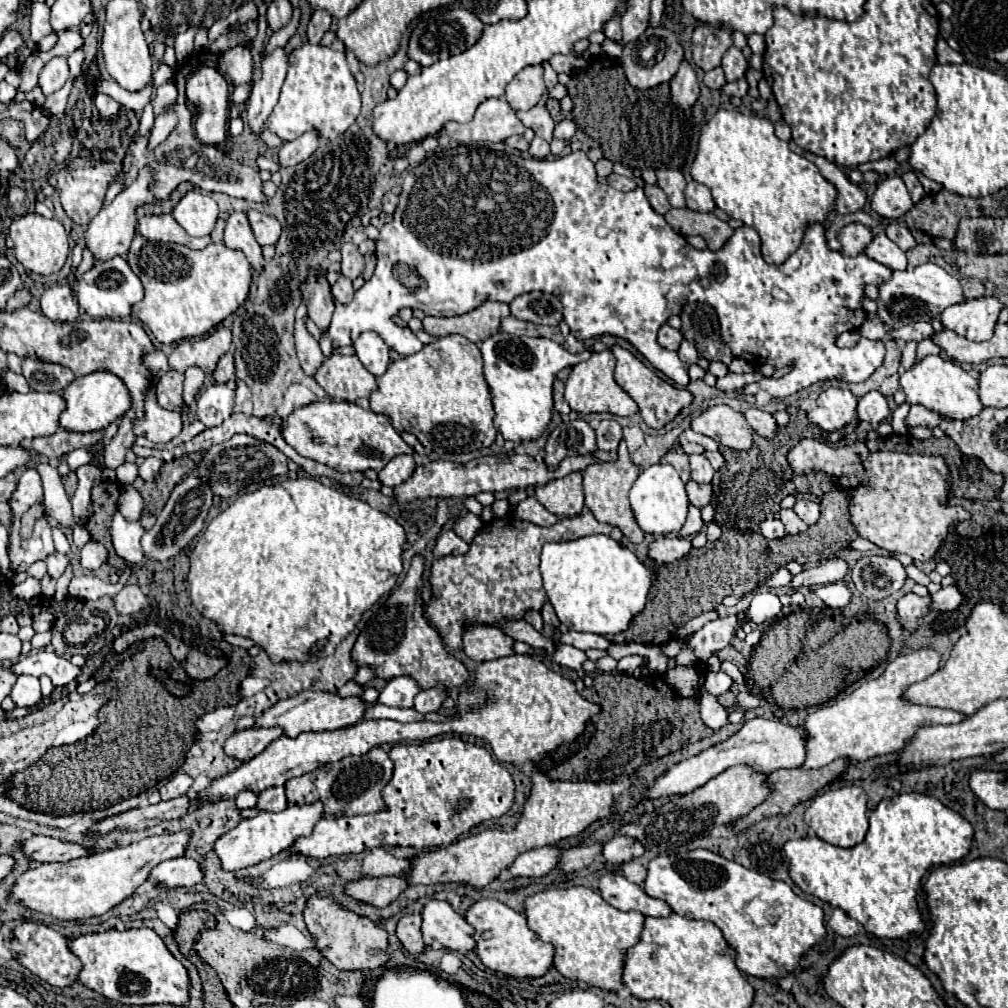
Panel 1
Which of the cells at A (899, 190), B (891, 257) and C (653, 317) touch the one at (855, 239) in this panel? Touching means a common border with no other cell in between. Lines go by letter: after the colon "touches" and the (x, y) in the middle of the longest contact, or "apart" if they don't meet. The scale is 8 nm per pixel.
A: apart
B: touches (870, 242)
C: touches (849, 255)

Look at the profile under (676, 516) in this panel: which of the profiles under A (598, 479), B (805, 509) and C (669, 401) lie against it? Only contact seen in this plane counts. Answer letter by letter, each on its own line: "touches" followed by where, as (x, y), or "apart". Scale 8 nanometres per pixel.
A: touches (631, 507)
B: apart
C: apart

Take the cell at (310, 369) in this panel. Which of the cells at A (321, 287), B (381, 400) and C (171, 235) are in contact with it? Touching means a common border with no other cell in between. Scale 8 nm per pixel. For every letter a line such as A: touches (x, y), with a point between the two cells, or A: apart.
A: touches (307, 306)
B: apart
C: apart

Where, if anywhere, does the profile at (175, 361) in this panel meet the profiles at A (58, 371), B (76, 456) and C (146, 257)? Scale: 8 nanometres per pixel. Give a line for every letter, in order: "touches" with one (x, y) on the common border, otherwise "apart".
A: apart
B: apart
C: touches (198, 336)

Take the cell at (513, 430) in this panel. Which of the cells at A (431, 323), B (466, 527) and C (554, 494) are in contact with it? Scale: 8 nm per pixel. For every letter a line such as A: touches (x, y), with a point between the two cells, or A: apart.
A: touches (488, 336)
B: apart
C: apart

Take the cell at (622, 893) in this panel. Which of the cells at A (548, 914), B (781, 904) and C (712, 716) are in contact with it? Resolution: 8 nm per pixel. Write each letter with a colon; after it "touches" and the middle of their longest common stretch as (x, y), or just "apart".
A: touches (618, 908)
B: touches (657, 898)
C: apart

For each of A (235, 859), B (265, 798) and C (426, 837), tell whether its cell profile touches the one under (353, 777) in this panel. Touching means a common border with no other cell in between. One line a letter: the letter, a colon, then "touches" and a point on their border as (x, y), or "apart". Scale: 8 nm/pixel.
A: touches (311, 803)
B: touches (285, 794)
C: touches (381, 796)

